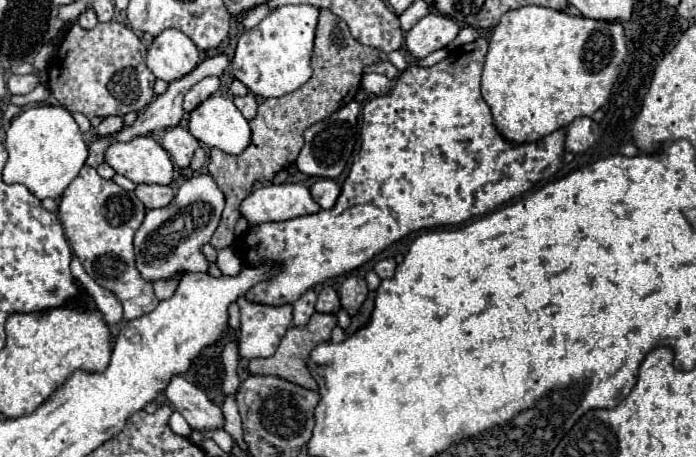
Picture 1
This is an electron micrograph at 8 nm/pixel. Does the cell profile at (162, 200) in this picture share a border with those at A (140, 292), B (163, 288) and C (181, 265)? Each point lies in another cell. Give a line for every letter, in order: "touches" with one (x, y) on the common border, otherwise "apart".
A: touches (139, 199)
B: apart
C: touches (163, 205)

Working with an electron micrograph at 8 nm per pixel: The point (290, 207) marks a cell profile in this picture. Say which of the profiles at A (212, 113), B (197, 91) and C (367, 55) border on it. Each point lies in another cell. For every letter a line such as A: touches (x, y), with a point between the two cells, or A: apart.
A: apart
B: apart
C: touches (241, 201)

